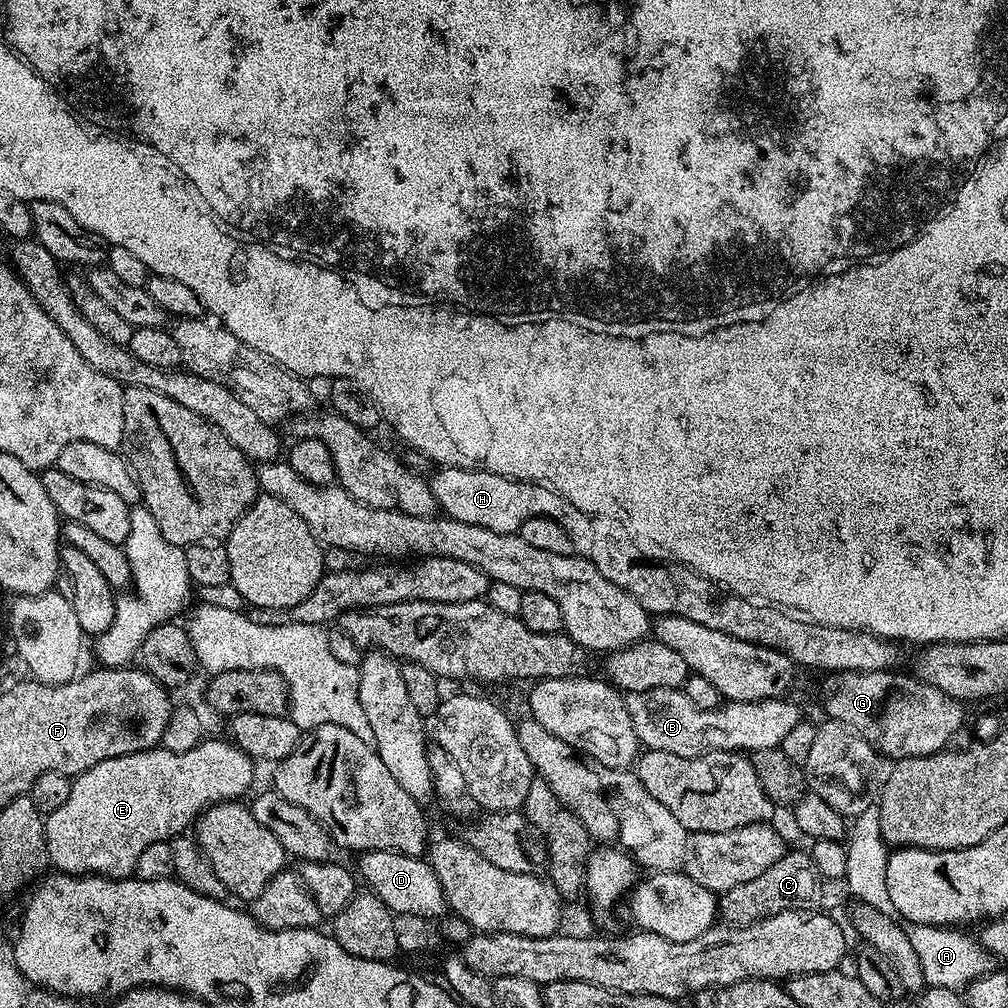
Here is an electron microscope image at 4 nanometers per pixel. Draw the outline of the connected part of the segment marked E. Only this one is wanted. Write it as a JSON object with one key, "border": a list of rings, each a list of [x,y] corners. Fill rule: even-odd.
{"border":[[[205,738],[201,740],[197,748],[186,750],[185,752],[171,752],[163,748],[163,746],[157,746],[155,748],[149,748],[146,752],[135,752],[134,754],[126,754],[118,758],[110,758],[106,762],[98,762],[98,766],[90,766],[90,770],[81,772],[72,781],[70,798],[66,798],[66,802],[63,806],[58,806],[58,810],[47,813],[44,821],[49,865],[57,873],[66,876],[106,876],[109,880],[123,880],[131,877],[135,873],[136,867],[138,866],[138,858],[142,854],[142,850],[146,850],[146,846],[150,846],[159,840],[168,840],[171,837],[187,833],[195,825],[197,818],[210,806],[239,801],[243,797],[240,795],[252,784],[252,767],[254,767],[254,761],[247,752],[243,752],[227,739],[224,740]]]}

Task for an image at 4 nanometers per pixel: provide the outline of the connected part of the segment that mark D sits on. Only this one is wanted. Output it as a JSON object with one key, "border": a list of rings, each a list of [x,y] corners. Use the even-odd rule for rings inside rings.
{"border":[[[365,852],[359,857],[358,876],[393,914],[418,914],[436,918],[445,911],[444,891],[427,859],[403,856],[401,852]]]}

